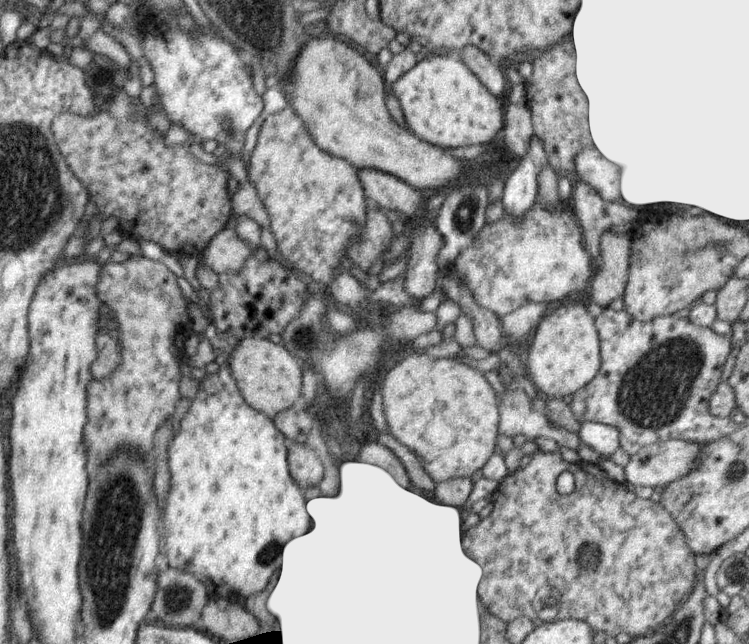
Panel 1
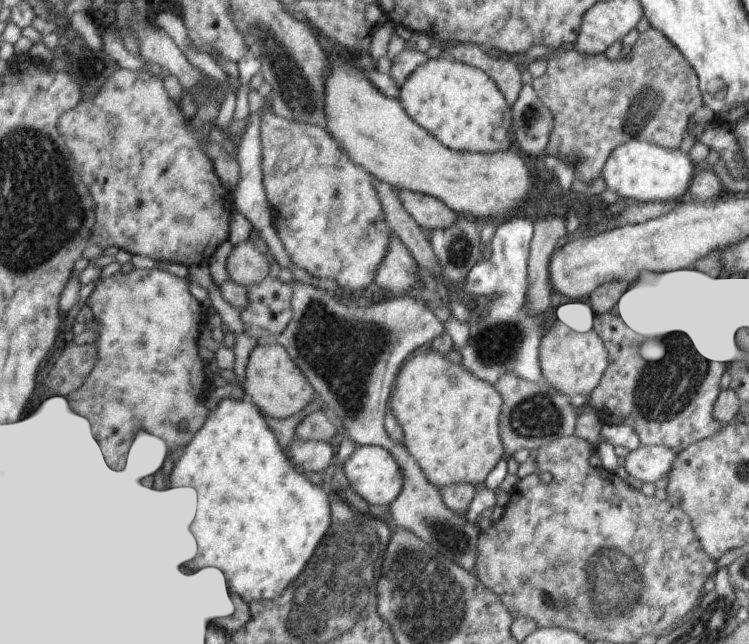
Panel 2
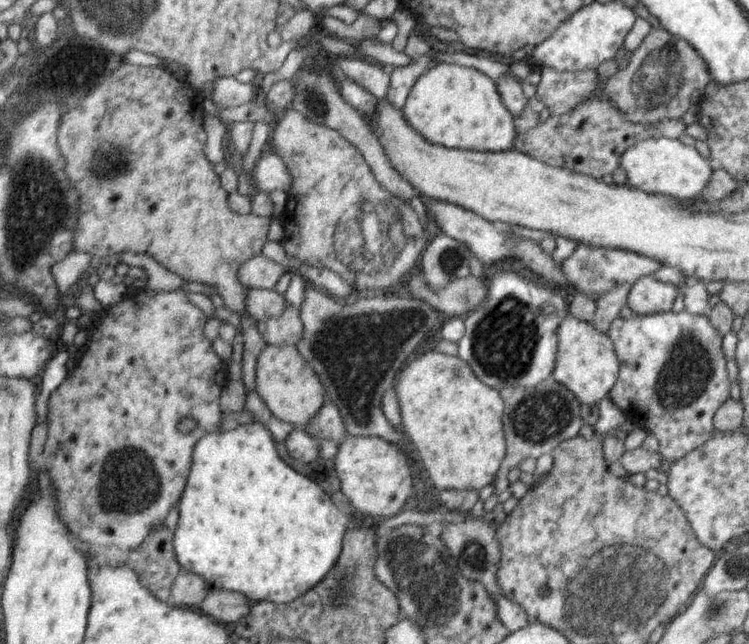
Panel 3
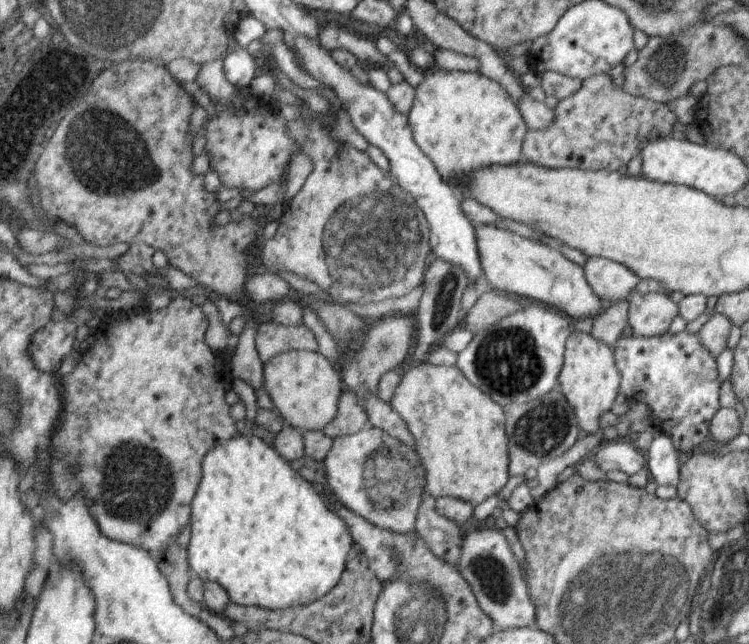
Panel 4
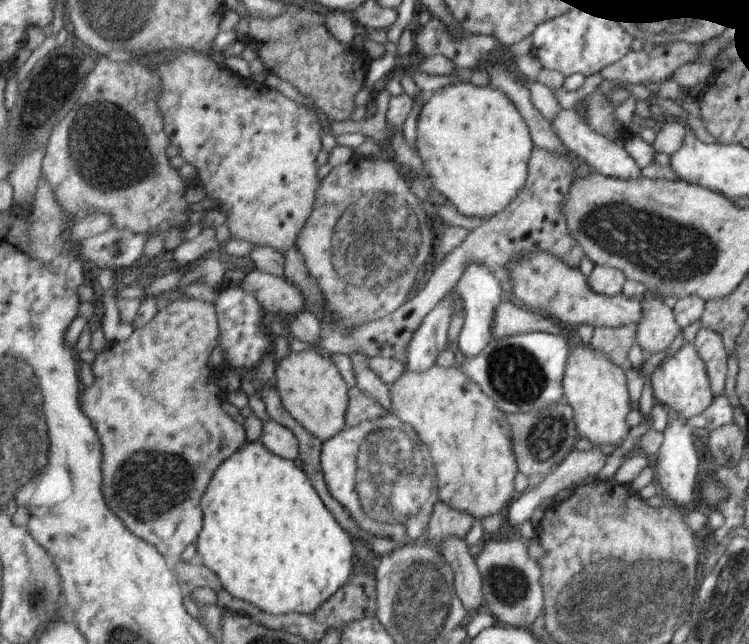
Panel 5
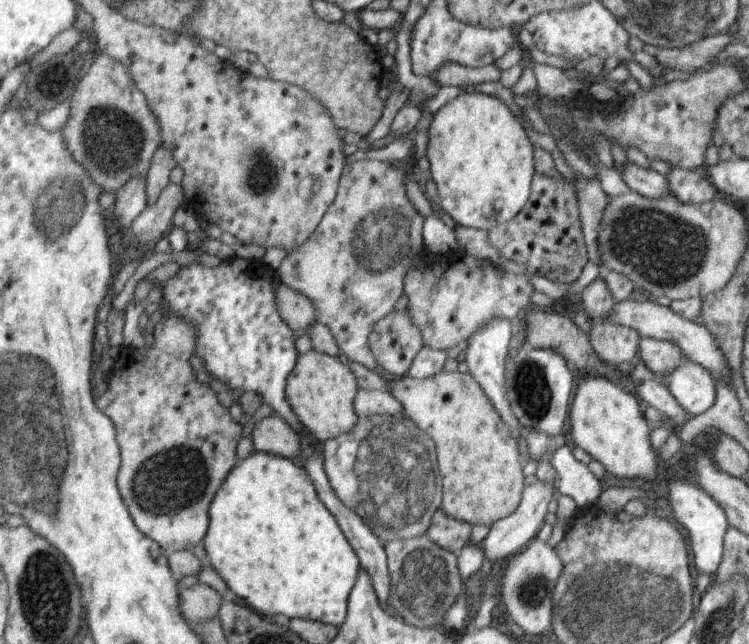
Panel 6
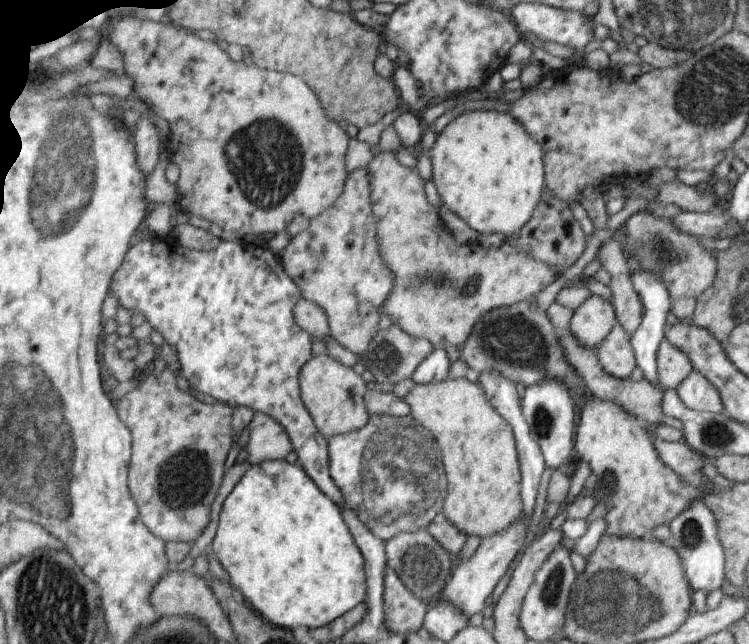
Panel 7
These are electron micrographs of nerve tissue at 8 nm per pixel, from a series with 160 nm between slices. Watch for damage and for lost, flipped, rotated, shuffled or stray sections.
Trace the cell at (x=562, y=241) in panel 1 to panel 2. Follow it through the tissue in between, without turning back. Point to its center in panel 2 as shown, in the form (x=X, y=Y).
(x=691, y=230)

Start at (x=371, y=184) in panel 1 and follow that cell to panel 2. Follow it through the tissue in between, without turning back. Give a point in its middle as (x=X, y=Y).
(x=432, y=213)

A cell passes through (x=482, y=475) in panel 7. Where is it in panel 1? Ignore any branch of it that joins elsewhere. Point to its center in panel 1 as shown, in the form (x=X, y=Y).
(x=445, y=413)

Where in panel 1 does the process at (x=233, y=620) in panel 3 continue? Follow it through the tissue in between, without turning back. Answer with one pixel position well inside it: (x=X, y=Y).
(x=227, y=619)

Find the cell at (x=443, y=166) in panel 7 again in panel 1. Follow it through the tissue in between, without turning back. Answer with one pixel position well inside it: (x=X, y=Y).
(x=443, y=101)

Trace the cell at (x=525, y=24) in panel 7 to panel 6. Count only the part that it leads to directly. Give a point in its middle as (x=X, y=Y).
(x=583, y=32)

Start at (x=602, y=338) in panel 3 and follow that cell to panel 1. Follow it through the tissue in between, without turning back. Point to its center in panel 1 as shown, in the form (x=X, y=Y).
(x=565, y=358)

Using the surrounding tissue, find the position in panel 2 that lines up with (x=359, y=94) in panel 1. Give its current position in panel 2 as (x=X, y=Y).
(x=355, y=91)

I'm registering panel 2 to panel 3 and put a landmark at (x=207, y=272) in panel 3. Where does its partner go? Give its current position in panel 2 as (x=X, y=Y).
(x=206, y=272)

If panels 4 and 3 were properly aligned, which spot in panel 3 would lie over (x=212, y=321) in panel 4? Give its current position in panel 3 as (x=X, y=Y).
(x=213, y=321)

